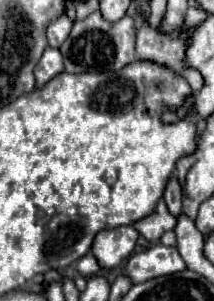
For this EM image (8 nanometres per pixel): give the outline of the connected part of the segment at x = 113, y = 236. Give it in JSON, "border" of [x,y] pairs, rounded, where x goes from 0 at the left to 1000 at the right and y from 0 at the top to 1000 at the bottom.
{"border":[[[617,748],[486,761],[449,781],[430,841],[449,847],[467,887],[495,880],[505,894],[523,894],[523,887],[561,880],[570,860],[589,860],[626,834],[645,787],[654,787],[654,774]]]}

